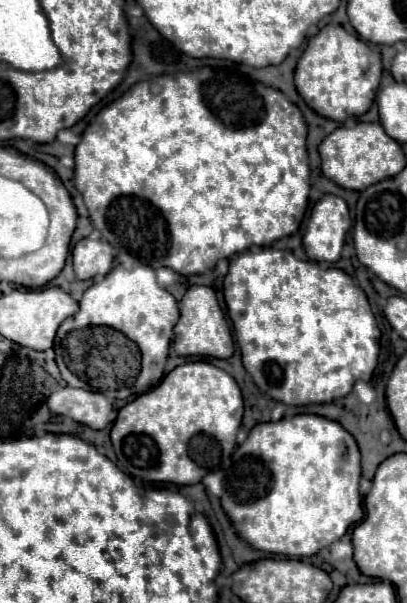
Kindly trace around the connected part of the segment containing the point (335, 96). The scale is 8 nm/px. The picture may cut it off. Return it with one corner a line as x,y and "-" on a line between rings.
325,26
315,34
295,68
295,86
301,98
321,116
343,122
365,114
377,94
381,80
381,54
345,32
341,26

